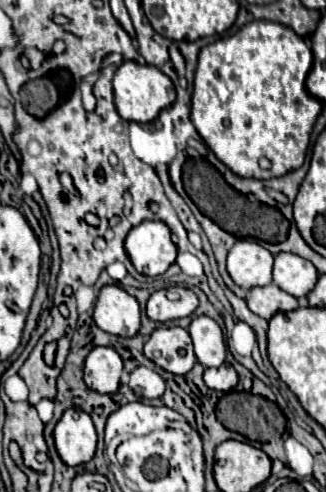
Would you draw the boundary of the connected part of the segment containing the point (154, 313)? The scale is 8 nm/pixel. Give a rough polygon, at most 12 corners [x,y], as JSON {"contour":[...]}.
{"contour":[[191,289],[155,291],[147,317],[171,321],[193,315],[199,301]]}

